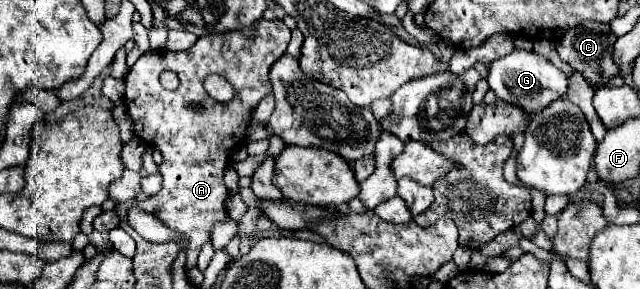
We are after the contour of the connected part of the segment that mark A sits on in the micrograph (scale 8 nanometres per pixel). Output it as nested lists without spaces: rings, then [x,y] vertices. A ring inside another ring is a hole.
[[[261,18],[255,26],[255,40],[249,40],[241,32],[227,32],[227,34],[203,36],[193,44],[193,48],[183,50],[183,52],[151,50],[151,52],[145,52],[141,56],[141,60],[137,60],[125,76],[125,104],[131,106],[129,116],[135,124],[135,134],[141,140],[145,140],[147,144],[155,144],[155,148],[159,148],[163,154],[163,164],[159,166],[159,172],[163,176],[163,188],[159,190],[159,194],[147,198],[145,202],[137,202],[137,206],[149,214],[161,218],[171,228],[189,236],[191,256],[187,256],[187,264],[185,264],[187,270],[197,266],[197,254],[199,254],[201,246],[209,240],[213,222],[227,216],[225,200],[227,200],[229,192],[223,184],[223,172],[225,172],[227,164],[231,162],[233,148],[237,150],[241,144],[247,142],[245,130],[251,122],[251,114],[253,114],[255,106],[259,104],[261,98],[273,94],[267,74],[269,74],[271,64],[285,54],[289,40],[291,40],[289,28],[281,20]],[[163,68],[177,72],[177,76],[181,80],[181,86],[177,90],[171,92],[171,90],[161,88],[159,74]],[[213,72],[227,78],[231,82],[231,86],[235,88],[235,96],[229,102],[217,102],[205,92],[203,80],[205,80],[205,76],[209,76]]]

